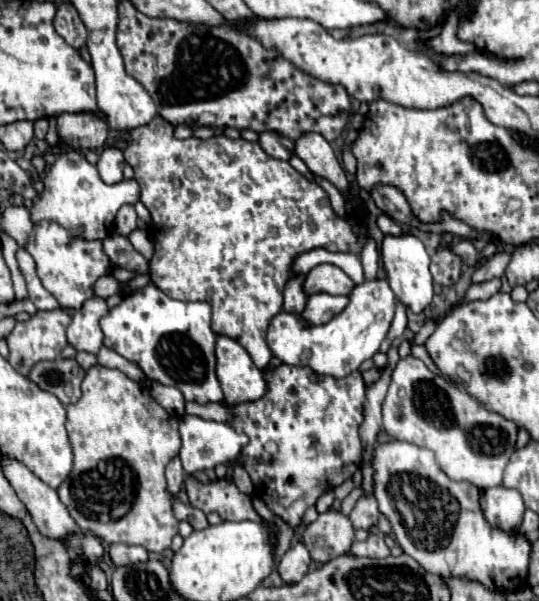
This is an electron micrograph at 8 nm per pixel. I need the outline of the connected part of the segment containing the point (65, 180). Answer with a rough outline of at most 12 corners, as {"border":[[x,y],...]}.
{"border":[[78,150],[44,178],[30,220],[54,220],[74,238],[104,240],[134,178],[104,184]]}

